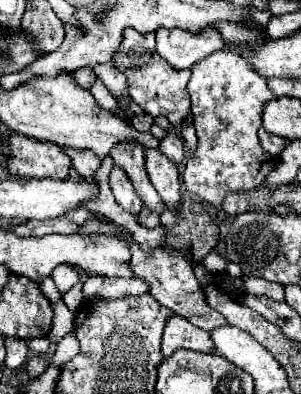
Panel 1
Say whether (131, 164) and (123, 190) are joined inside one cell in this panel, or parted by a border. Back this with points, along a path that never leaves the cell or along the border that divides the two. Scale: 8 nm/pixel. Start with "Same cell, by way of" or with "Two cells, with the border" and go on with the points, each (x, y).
Two cells, with the border (115, 165), (120, 166), (127, 174), (129, 181), (132, 181), (141, 201), (144, 201), (145, 207)

